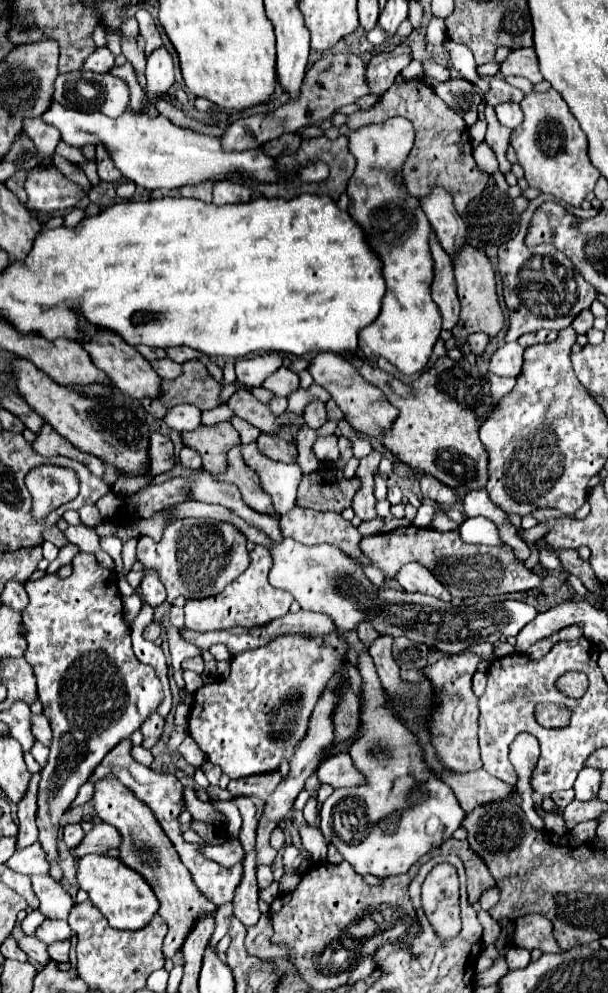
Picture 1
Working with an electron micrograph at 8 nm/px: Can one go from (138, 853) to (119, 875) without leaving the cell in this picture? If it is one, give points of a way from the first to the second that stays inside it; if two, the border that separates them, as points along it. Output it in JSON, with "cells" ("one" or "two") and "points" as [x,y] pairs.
{"cells":"two","points":[[118,858],[126,867],[133,869],[136,873],[140,873],[145,882],[152,888],[160,902],[158,914]]}

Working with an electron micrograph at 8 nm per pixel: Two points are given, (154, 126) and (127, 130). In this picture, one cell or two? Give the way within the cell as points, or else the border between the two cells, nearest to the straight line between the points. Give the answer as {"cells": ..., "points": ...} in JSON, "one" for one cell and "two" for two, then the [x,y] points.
{"cells":"one","points":[[147,140]]}

